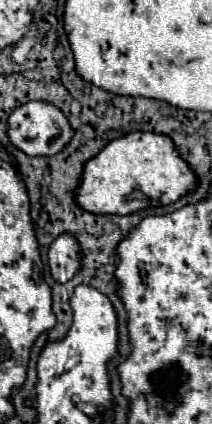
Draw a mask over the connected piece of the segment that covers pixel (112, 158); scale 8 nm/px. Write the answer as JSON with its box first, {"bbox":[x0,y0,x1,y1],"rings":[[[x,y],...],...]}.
{"bbox":[76,131,196,215],"rings":[[[136,131],[110,141],[96,157],[84,163],[82,181],[76,187],[76,203],[88,213],[128,215],[146,209],[150,201],[152,205],[170,205],[194,187],[196,177],[176,153],[170,137]]]}

